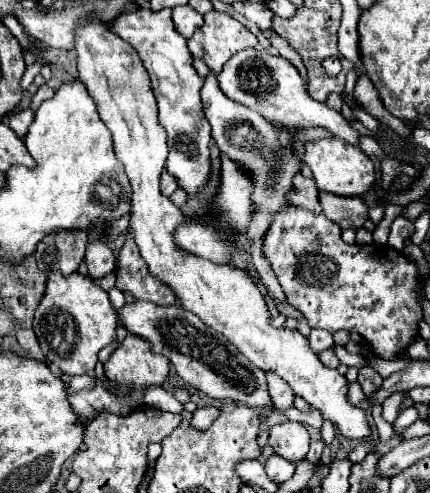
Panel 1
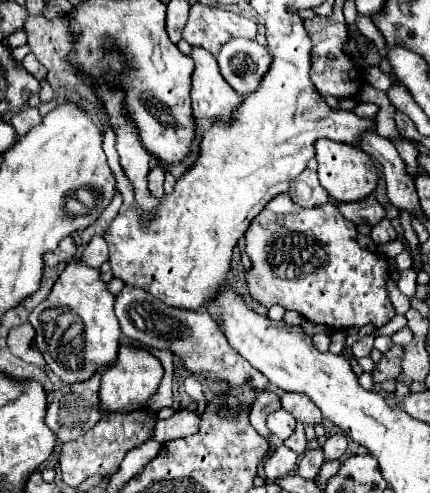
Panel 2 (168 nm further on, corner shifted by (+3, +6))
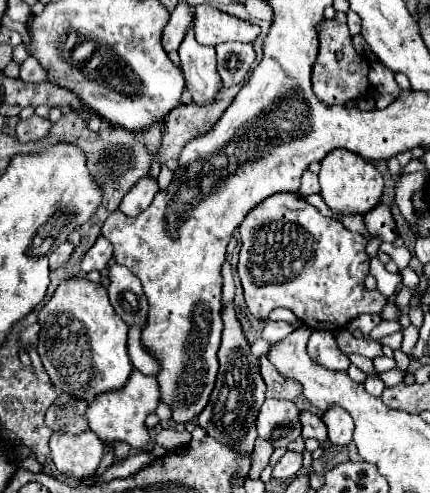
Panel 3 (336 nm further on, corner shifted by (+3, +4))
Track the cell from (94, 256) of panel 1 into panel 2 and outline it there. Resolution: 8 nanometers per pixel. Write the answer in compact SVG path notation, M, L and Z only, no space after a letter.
M95 236L87 248L83 250L83 256L81 256L81 262L85 266L91 266L91 268L101 268L101 264L109 258L109 248L107 248L107 242L103 236Z

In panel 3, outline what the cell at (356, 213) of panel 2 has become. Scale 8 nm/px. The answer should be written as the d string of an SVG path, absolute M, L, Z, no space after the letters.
M379 204L373 210L369 210L369 214L363 214L363 222L365 222L367 232L371 236L377 236L383 242L393 242L397 238L395 220L387 204Z

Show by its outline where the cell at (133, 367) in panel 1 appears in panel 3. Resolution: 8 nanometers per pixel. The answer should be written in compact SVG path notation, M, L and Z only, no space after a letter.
M139 370L131 372L131 378L127 380L127 384L121 390L111 390L111 392L103 392L97 394L97 398L89 404L87 408L87 422L89 422L89 430L93 430L95 434L99 434L105 442L107 442L107 454L101 460L99 468L97 468L97 476L103 476L105 470L109 470L109 466L113 464L113 442L115 440L123 440L127 442L131 448L143 448L149 442L149 430L145 426L145 418L147 414L155 412L157 404L159 404L159 384L155 376L145 376Z

